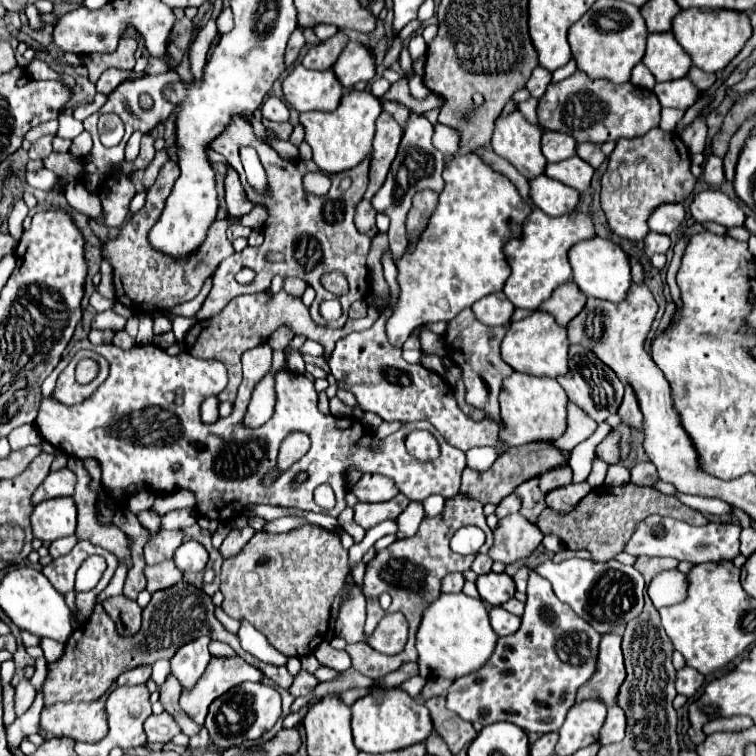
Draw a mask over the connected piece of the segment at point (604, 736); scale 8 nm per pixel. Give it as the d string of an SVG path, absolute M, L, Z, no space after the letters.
M609 706L605 724L599 732L599 742L613 744L613 742L621 742L623 736L625 736L625 714L619 706Z

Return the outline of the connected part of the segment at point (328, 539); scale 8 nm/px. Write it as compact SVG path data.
M301 526L285 534L255 532L239 554L225 560L225 570L221 570L221 592L225 596L223 610L231 618L249 620L269 640L269 644L285 656L307 656L325 638L331 604L335 594L341 590L347 572L349 554L341 546L339 536L333 532L327 532L319 526Z

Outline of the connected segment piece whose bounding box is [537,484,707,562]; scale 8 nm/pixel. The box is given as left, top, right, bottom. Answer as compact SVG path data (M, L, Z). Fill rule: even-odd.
M625 484L625 486L599 486L593 488L577 506L573 512L559 516L553 514L551 510L543 510L539 516L539 530L543 532L543 536L547 534L555 534L561 538L561 542L569 548L569 550L589 550L593 554L595 562L607 562L611 560L615 554L619 554L625 546L625 542L629 542L629 538L633 536L637 524L641 520L645 520L651 514L659 514L659 516L671 516L675 520L683 520L687 524L693 526L705 526L707 518L703 514L699 514L697 510L683 506L675 496L665 496L653 488L645 488L645 486L635 486L635 484Z

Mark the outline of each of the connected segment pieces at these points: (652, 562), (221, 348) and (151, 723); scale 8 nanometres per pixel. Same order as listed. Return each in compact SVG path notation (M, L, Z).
M639 556L635 562L635 568L643 574L645 578L646 589L651 582L651 578L667 568L675 568L679 562L673 558L649 558L649 556Z
M261 292L261 294L249 294L249 296L237 296L233 298L225 308L223 312L219 312L217 316L209 318L209 320L201 320L197 322L185 336L185 346L187 346L187 352L199 360L219 360L227 366L227 374L229 380L227 382L227 388L217 396L221 402L233 402L235 396L237 396L237 388L241 384L241 354L247 350L247 348L255 348L257 344L263 344L267 342L267 338L271 336L271 332L285 324L289 326L291 330L295 330L295 334L303 334L305 338L309 340L315 340L319 344L323 344L325 354L330 354L335 348L337 340L349 335L352 332L361 332L368 330L373 326L373 322L379 318L379 312L377 306L375 308L369 308L369 314L365 318L357 320L348 319L345 326L340 329L325 328L325 326L319 326L311 320L309 316L309 308L301 302L301 298L295 298L295 296L289 296L287 292L279 292L275 294L273 298L267 298L269 292Z
M163 712L159 716L151 714L145 722L147 744L167 744L179 732L179 726L173 722L173 716Z

